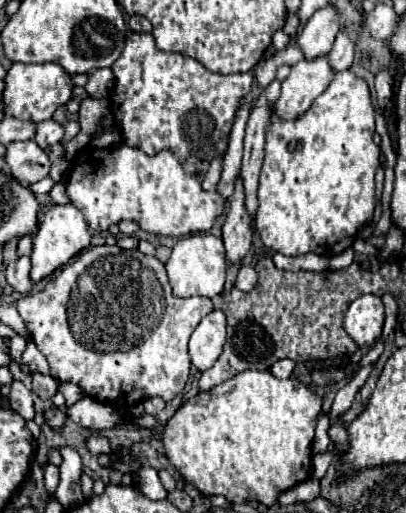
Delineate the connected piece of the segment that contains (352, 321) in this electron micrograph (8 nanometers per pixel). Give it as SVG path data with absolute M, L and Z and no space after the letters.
M364 294L358 296L344 314L344 330L360 346L372 346L382 334L384 326L384 304L380 296Z

